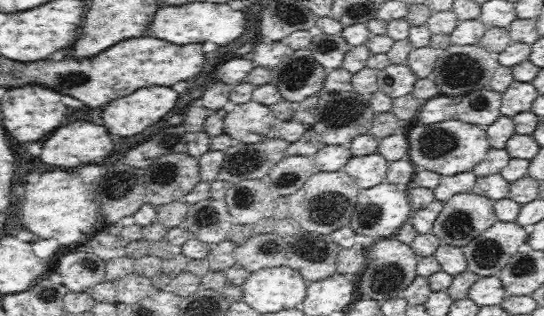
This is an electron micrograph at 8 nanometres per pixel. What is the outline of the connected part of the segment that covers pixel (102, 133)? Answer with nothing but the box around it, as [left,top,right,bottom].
[41,123,113,167]

